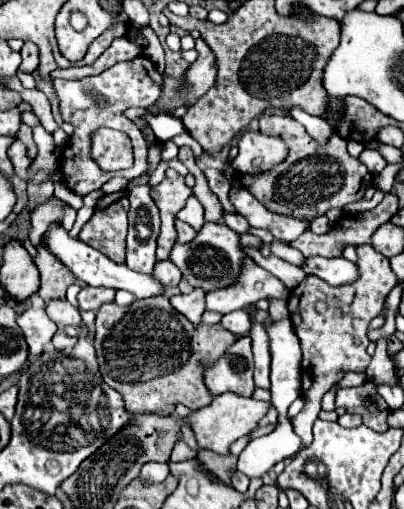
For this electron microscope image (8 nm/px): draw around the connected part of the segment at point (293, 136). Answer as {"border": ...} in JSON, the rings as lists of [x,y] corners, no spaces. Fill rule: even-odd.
{"border":[[[264,114],[260,118],[260,132],[282,138],[288,146],[288,156],[268,172],[240,174],[240,184],[270,212],[312,222],[330,208],[344,208],[364,198],[364,188],[370,186],[370,172],[346,152],[346,140],[338,134],[332,134],[326,146],[318,146],[290,114]]]}

